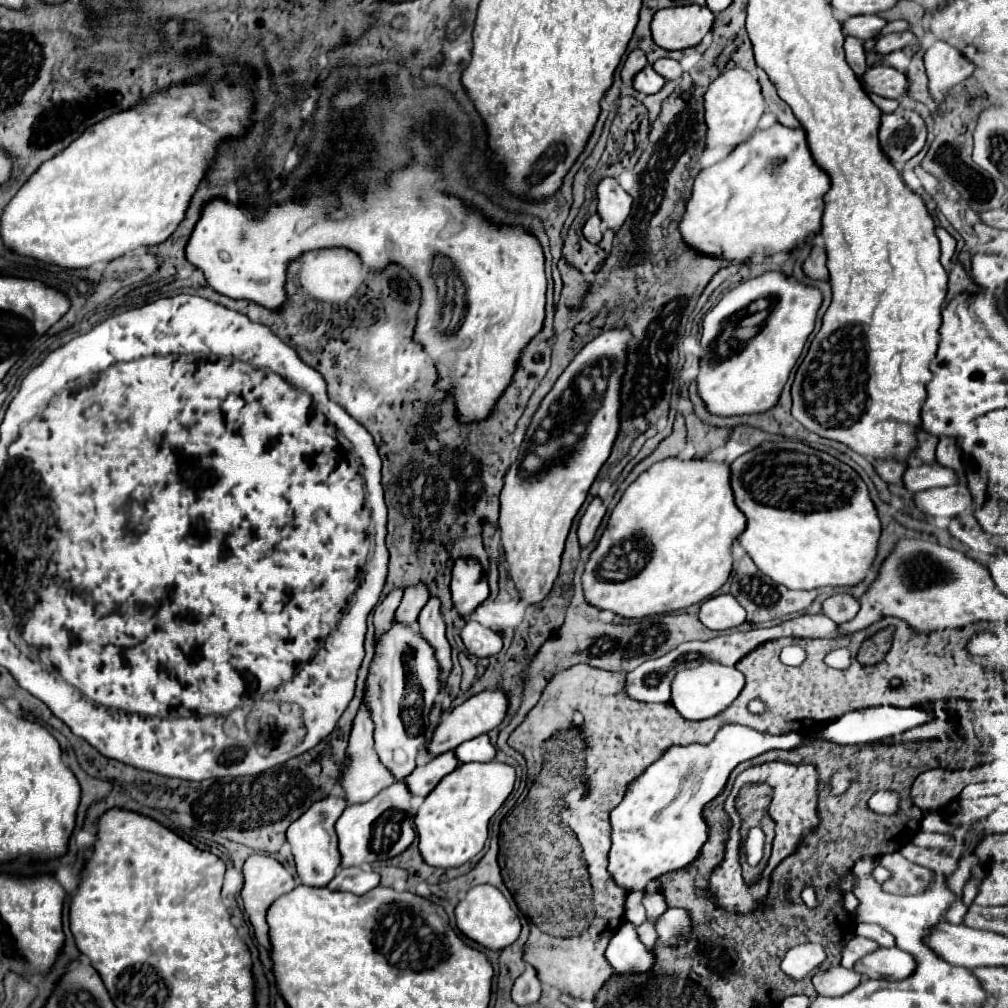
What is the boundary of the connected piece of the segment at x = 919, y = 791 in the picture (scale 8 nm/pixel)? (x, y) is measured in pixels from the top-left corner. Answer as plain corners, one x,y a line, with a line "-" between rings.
983,766
973,770
927,770
917,776
911,798
923,812
937,812
959,798
961,790
971,782
985,780

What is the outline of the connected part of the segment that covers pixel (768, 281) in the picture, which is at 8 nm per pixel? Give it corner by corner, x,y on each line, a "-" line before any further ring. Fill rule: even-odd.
767,272
759,278
747,280
733,290
729,290
721,302
709,310
703,318
703,336
701,348
705,356
701,360
701,368
697,374
697,392
703,400
705,408
713,416
749,416
771,410
781,396
781,390
789,378
791,368
803,352
803,346
809,334
815,328
815,314
821,306
821,292
811,286
803,286
781,272
-
747,322
765,322
755,338
747,342

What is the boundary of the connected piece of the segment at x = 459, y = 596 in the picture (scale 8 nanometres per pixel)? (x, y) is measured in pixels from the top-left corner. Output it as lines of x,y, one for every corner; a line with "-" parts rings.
457,558
453,564
451,594
461,616
473,612
489,596
487,578
479,562
473,562
473,558

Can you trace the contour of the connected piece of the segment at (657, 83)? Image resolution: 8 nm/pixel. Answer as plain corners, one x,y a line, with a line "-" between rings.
649,64
633,78
633,88
641,94
657,94
665,84
665,78
659,76

